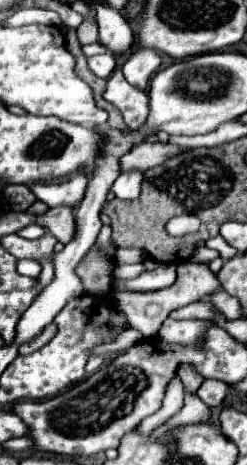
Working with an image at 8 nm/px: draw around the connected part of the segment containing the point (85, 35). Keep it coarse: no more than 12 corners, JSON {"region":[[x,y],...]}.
{"region":[[87,22],[77,28],[81,44],[97,40],[97,26]]}

